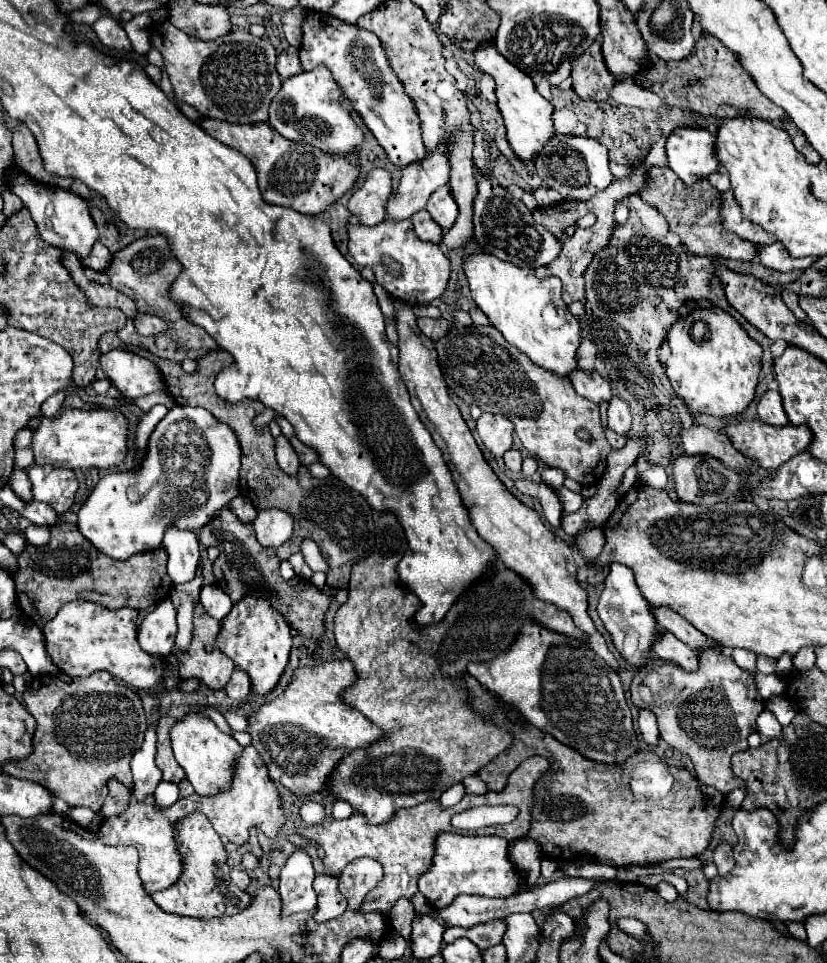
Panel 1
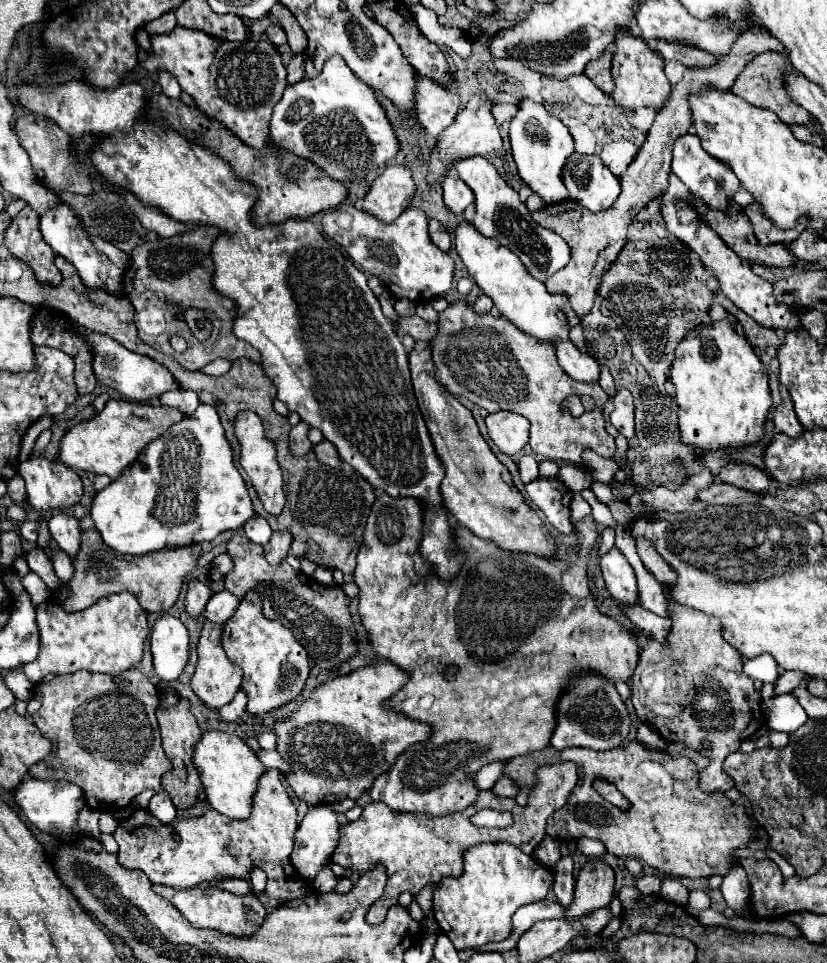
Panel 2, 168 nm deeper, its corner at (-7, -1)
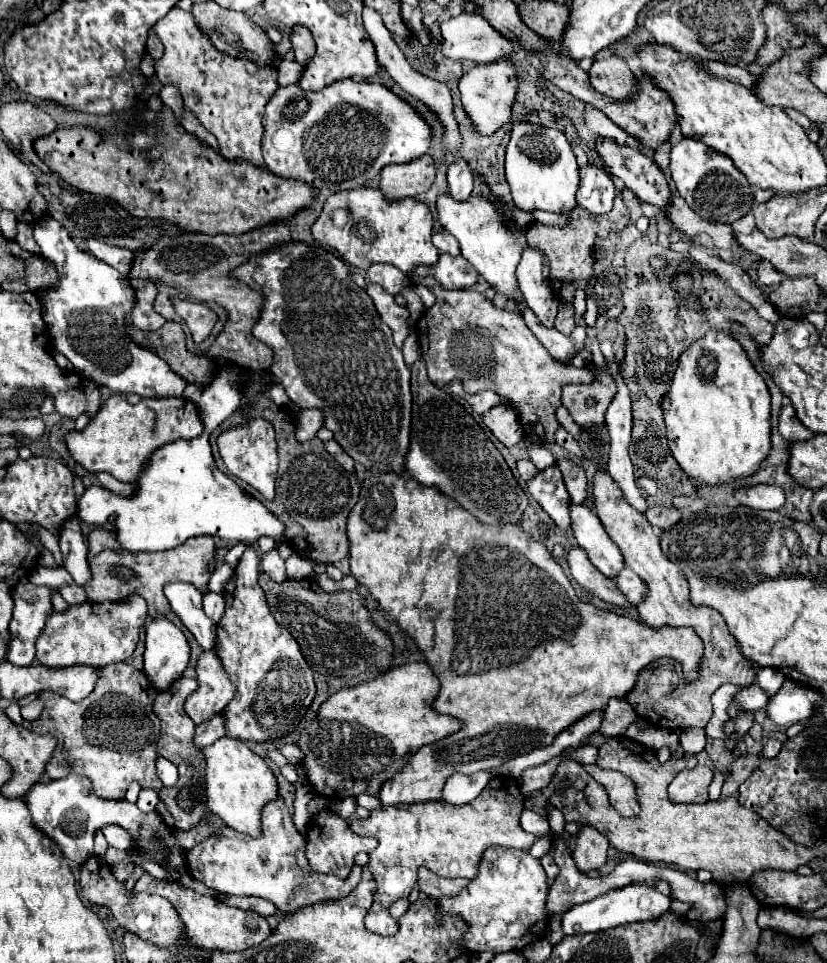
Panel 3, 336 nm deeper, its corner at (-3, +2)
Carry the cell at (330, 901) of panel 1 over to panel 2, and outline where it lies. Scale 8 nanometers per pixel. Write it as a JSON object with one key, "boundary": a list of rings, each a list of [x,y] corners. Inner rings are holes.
{"boundary":[[[326,864],[314,878],[314,888],[320,892],[320,894],[326,894],[326,892],[332,892],[332,886],[336,886],[338,878],[334,876],[334,872],[330,870],[330,864]]]}

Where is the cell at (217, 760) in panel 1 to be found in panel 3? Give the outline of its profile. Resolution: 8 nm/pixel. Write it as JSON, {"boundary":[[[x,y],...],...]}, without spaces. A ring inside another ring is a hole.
{"boundary":[[[220,737],[216,743],[204,747],[204,757],[206,757],[206,797],[208,803],[206,807],[216,813],[226,825],[230,825],[232,829],[258,837],[260,835],[260,813],[262,807],[272,801],[278,795],[278,783],[272,775],[272,771],[268,769],[268,765],[264,763],[262,757],[258,757],[256,753],[252,753],[244,741],[238,739],[228,739],[228,737]]]}

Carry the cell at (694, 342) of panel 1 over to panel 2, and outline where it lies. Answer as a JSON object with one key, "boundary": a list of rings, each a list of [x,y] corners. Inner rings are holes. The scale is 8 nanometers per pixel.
{"boundary":[[[728,320],[700,324],[680,342],[672,382],[678,402],[680,440],[698,454],[746,448],[764,436],[766,416],[772,406],[768,372],[750,342],[736,334]]]}

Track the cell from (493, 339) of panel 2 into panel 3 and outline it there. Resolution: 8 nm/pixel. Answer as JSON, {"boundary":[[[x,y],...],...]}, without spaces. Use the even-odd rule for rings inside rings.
{"boundary":[[[432,287],[432,293],[436,295],[434,307],[426,309],[416,323],[418,345],[430,381],[450,385],[460,379],[470,395],[492,389],[502,397],[514,399],[524,433],[544,443],[554,443],[554,433],[562,427],[556,419],[562,387],[568,383],[594,383],[594,373],[588,367],[578,369],[552,359],[544,345],[528,331],[520,313],[494,307],[484,293],[466,289],[444,291],[442,287]]]}

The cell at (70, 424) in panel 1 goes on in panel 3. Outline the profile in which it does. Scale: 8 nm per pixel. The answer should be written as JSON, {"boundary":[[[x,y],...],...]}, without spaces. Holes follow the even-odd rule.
{"boundary":[[[122,395],[108,397],[100,411],[90,419],[84,431],[72,431],[66,435],[66,449],[76,463],[90,473],[106,471],[122,483],[134,483],[142,465],[150,453],[174,439],[192,439],[202,433],[202,421],[198,407],[184,397],[172,399],[140,399],[130,403]]]}

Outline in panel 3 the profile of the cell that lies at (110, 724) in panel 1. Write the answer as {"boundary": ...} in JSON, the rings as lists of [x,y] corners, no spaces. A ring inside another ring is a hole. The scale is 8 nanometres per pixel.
{"boundary":[[[116,663],[100,669],[100,679],[96,681],[92,695],[78,703],[56,693],[40,693],[38,699],[44,699],[44,711],[38,721],[32,721],[32,731],[40,735],[58,733],[62,737],[60,751],[64,755],[64,759],[50,759],[46,773],[52,779],[66,777],[68,773],[84,775],[92,781],[94,795],[100,795],[102,799],[122,799],[132,781],[160,791],[164,787],[156,775],[156,741],[160,737],[160,721],[152,711],[154,697],[156,689],[150,685],[146,675],[130,663]],[[124,721],[134,721],[136,725],[136,733],[130,735],[130,739],[124,737],[128,733],[124,731]]]}

